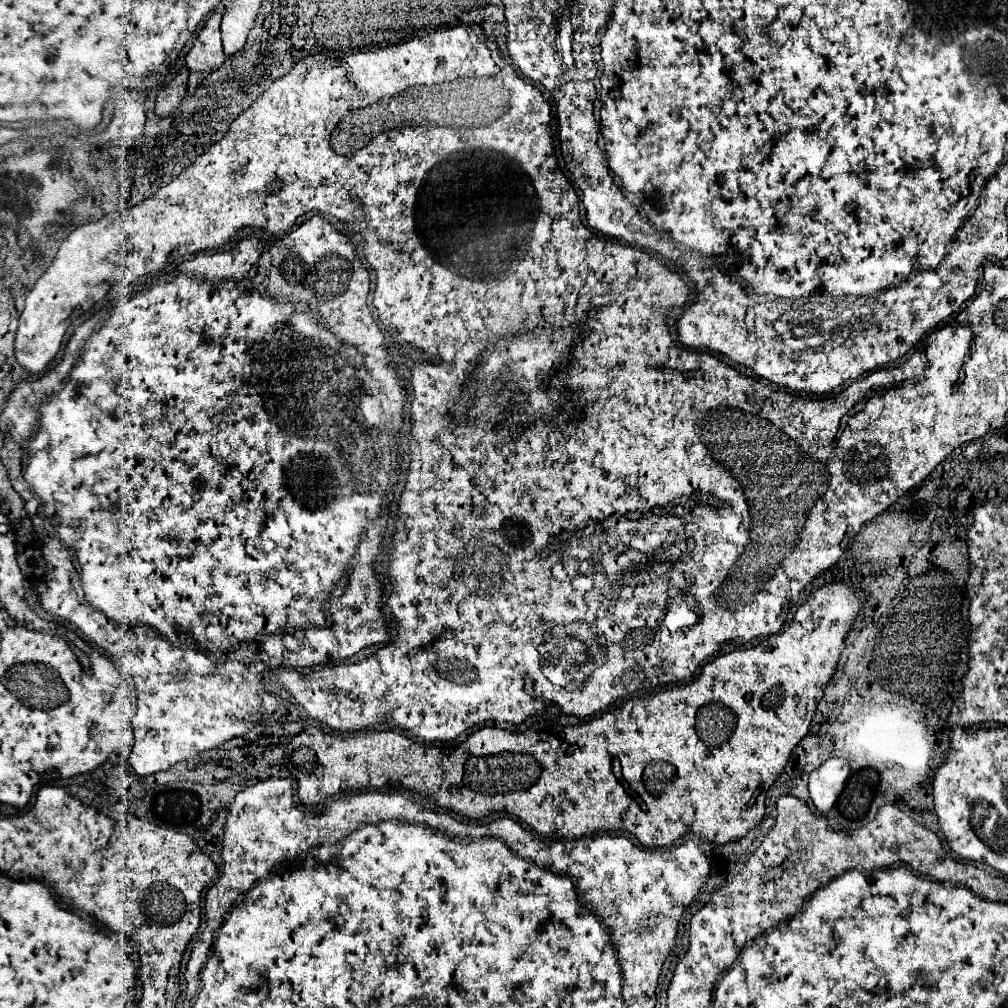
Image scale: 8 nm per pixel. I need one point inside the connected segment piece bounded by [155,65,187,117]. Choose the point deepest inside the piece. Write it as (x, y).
(168, 99)

